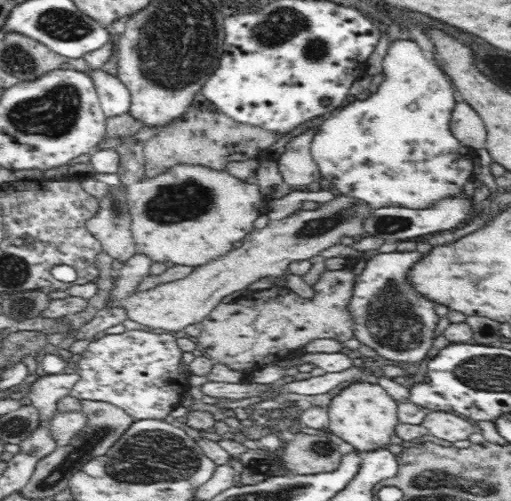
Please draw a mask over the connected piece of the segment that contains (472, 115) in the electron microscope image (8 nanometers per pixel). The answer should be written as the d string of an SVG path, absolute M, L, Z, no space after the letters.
M456 102L451 113L451 131L466 147L484 148L487 129L476 110L466 102Z

